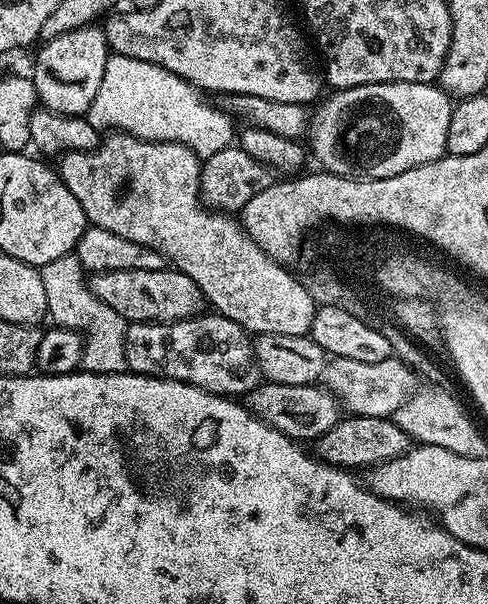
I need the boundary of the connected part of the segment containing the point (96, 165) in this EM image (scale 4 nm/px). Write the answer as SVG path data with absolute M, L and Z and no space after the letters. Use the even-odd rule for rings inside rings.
M115 132L101 142L97 149L85 149L75 153L63 153L56 172L64 187L76 195L80 207L84 207L87 222L95 229L112 231L140 243L166 258L173 268L179 269L196 287L213 312L240 323L251 335L300 335L307 336L312 327L316 304L302 286L297 276L293 277L287 266L273 261L247 235L245 229L233 216L204 207L200 196L202 161L188 147L175 141L142 141L129 133Z

